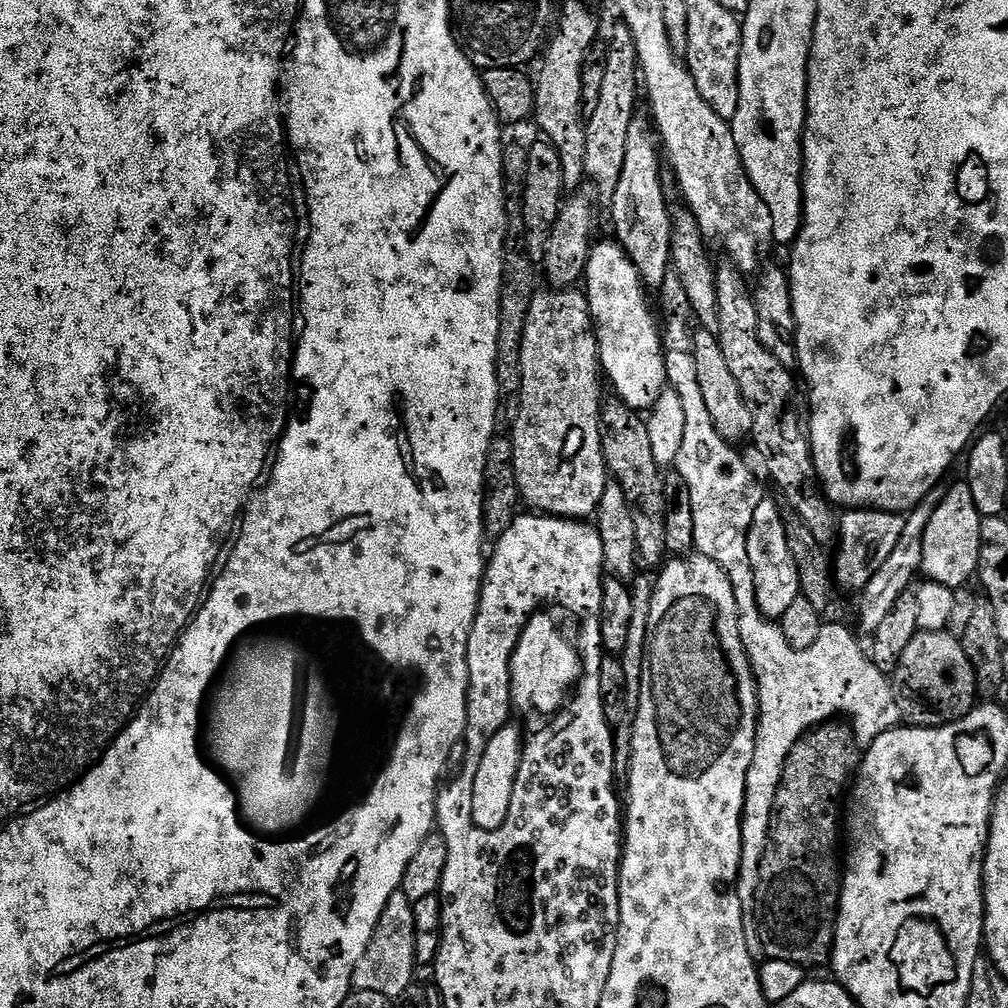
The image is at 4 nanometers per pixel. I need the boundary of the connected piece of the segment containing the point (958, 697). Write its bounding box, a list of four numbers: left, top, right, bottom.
[891,631,978,728]

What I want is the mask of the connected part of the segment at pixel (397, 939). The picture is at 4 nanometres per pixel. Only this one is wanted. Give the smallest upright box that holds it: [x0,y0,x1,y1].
[352,891,418,998]

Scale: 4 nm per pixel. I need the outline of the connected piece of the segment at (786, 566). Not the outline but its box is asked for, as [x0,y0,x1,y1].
[746,498,799,622]

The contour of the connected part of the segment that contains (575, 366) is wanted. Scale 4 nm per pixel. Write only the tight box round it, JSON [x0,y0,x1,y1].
[510,288,610,521]

